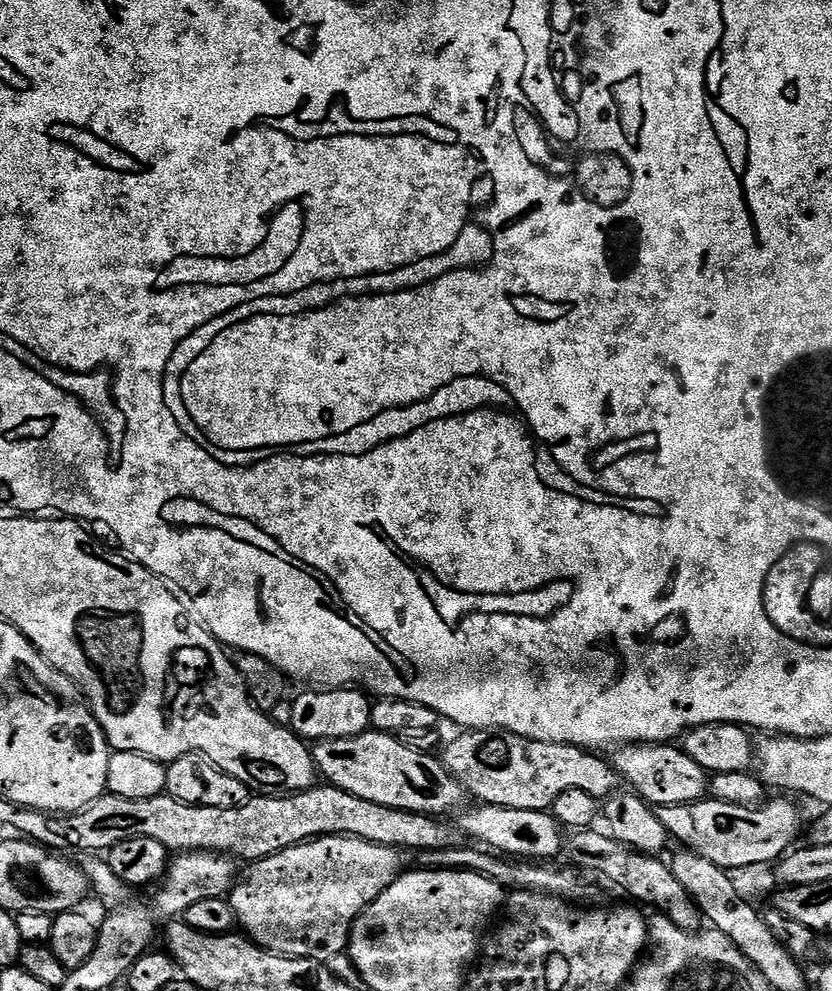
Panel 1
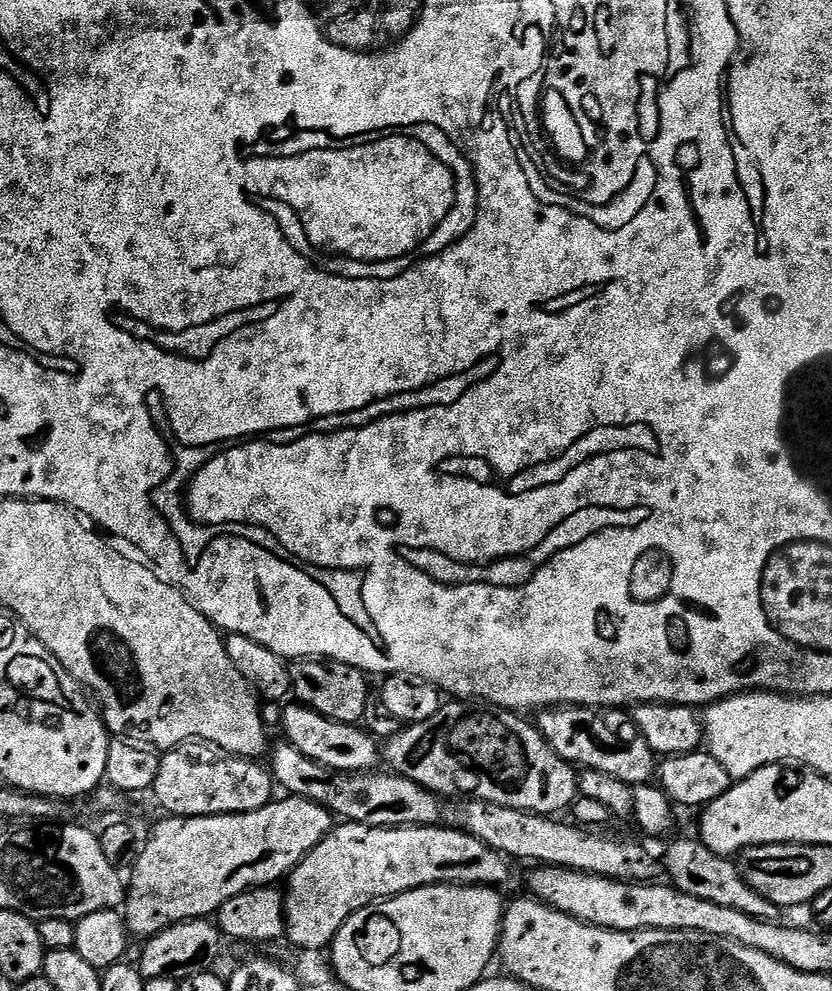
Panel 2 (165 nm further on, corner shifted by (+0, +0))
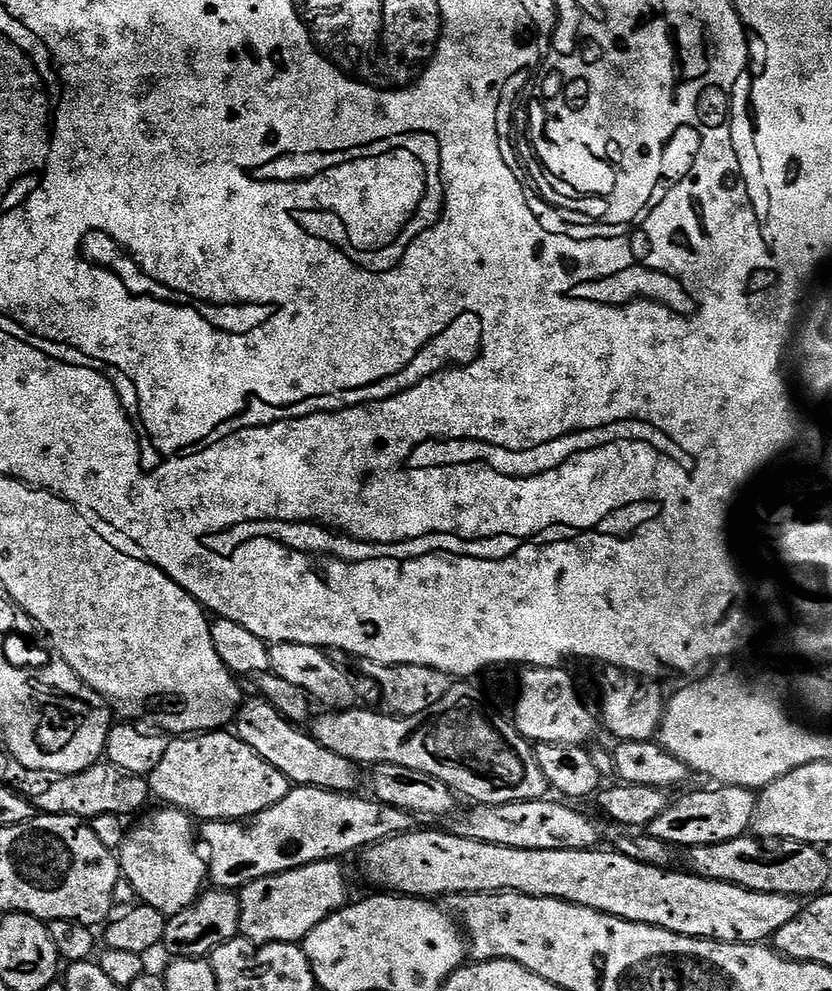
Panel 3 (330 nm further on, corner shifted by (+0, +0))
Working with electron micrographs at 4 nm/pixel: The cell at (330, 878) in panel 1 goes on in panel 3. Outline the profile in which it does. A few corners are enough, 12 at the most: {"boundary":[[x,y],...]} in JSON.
{"boundary":[[448,830],[363,849],[409,898],[521,892],[679,936],[762,944],[795,896],[609,850]]}

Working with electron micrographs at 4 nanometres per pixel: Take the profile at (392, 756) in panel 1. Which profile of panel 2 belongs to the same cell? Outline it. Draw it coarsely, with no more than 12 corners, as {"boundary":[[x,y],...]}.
{"boundary":[[291,702],[287,743],[336,772],[377,767],[380,746],[357,725]]}

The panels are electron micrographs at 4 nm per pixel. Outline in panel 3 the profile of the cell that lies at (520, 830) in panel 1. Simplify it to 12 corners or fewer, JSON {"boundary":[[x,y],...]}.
{"boundary":[[245,699],[234,734],[289,785],[345,794],[361,769],[265,699]]}

